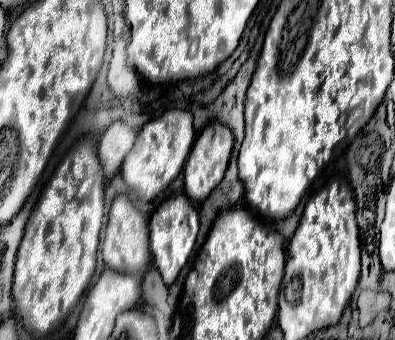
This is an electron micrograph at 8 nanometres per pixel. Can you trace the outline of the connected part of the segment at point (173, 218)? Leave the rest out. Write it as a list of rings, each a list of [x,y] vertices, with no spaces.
[[[181,193],[169,195],[151,215],[149,219],[149,241],[151,241],[151,255],[153,255],[153,265],[157,267],[161,279],[171,285],[179,271],[183,269],[183,265],[187,263],[191,249],[195,245],[197,239],[197,231],[199,231],[199,213],[197,207]]]

